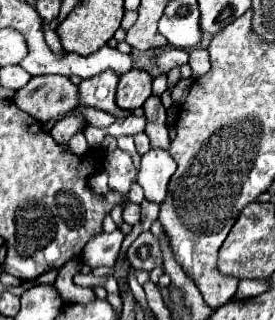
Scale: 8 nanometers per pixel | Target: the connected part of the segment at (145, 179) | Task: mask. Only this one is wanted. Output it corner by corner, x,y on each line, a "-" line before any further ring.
151,149
141,157
141,169
137,175
137,183
145,191
145,199
153,203
161,203
167,195
167,183
175,173
177,163
165,149

